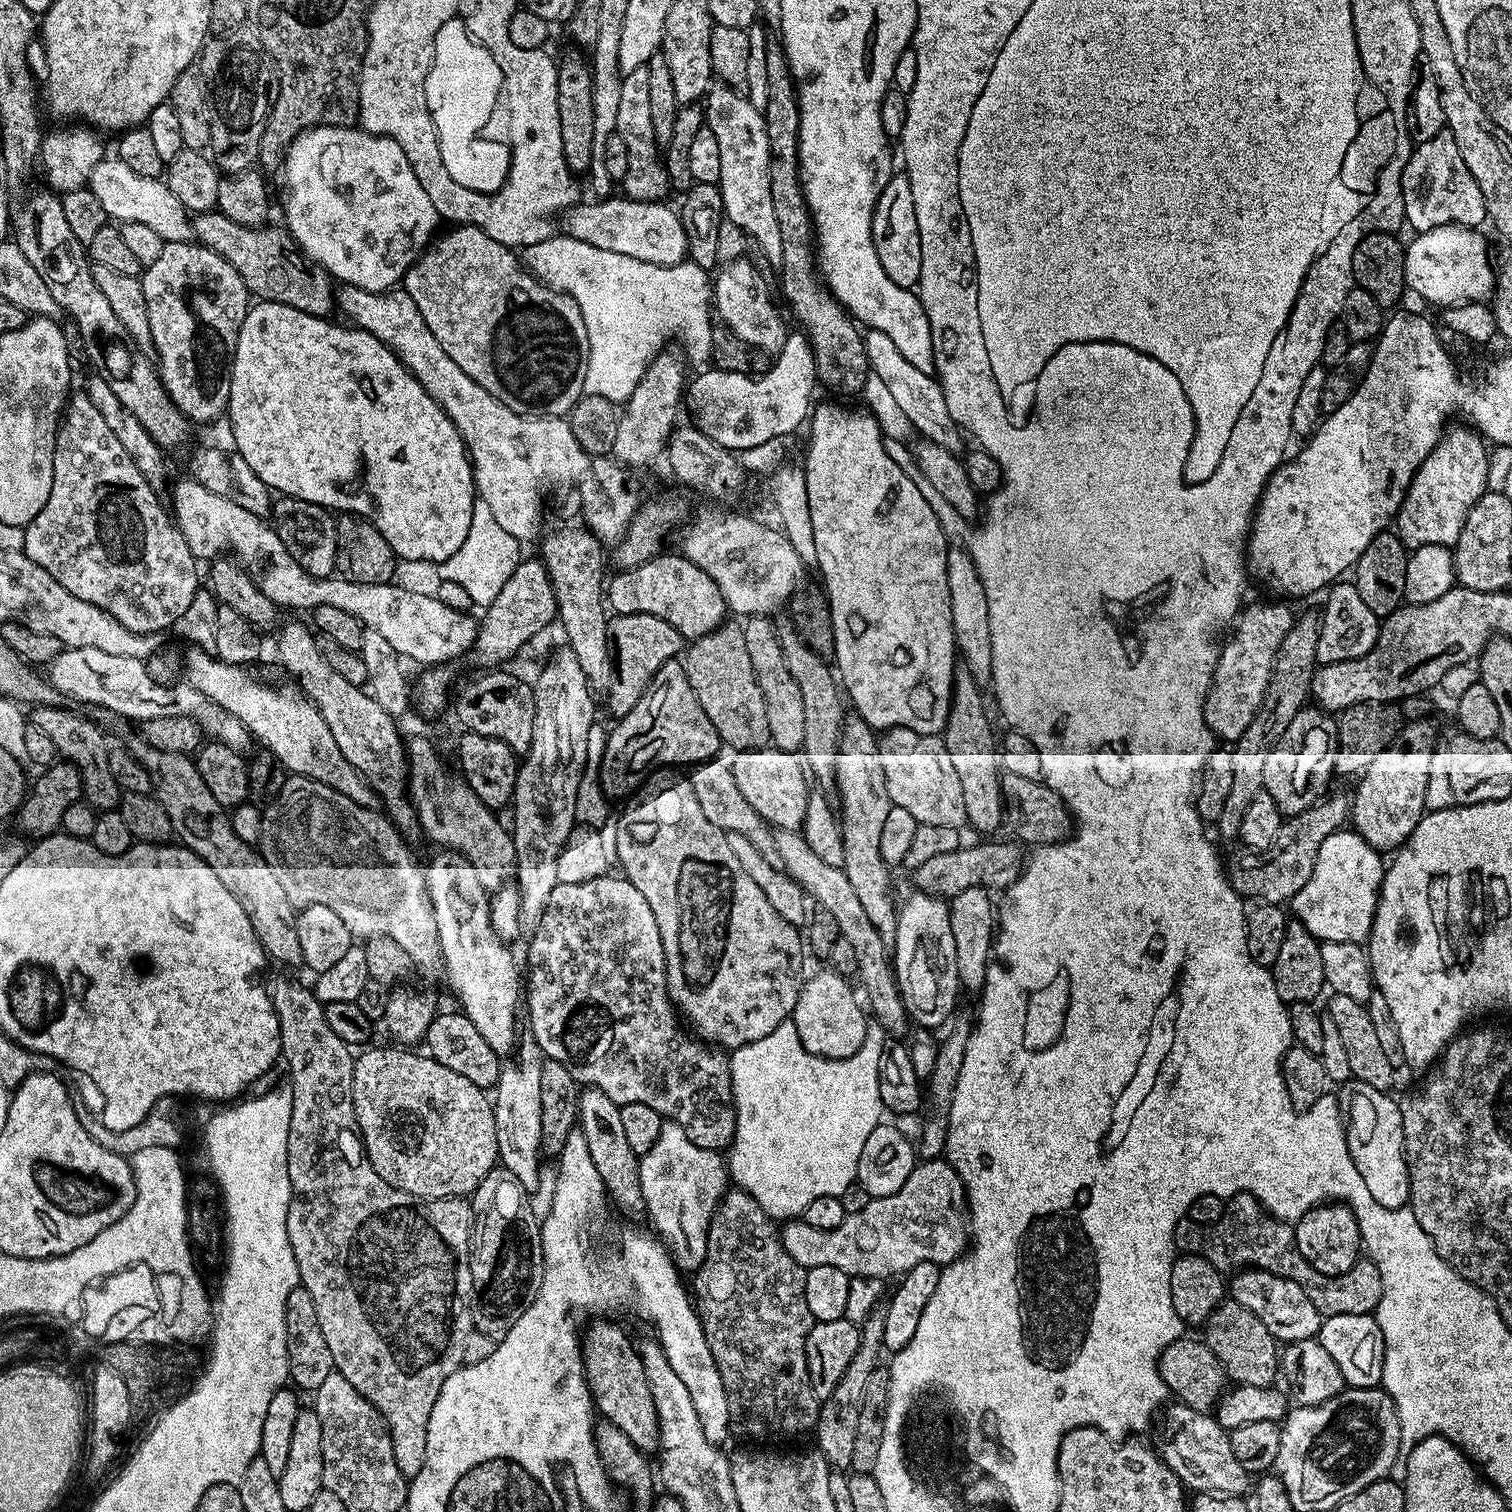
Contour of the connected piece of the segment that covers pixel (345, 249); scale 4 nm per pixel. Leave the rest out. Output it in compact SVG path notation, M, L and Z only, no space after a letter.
M317 124L314 128L308 128L305 132L298 133L292 140L287 152L284 153L284 220L289 236L296 242L297 248L308 257L313 264L321 264L327 270L333 281L341 285L349 284L358 286L362 290L371 292L386 292L395 289L404 279L404 275L410 270L410 266L433 243L437 235L436 227L442 224L442 217L438 210L434 210L434 202L430 202L430 194L422 190L422 182L418 182L418 174L414 174L412 163L406 158L402 146L394 142L389 136L375 136L364 131L359 126L340 128L336 124Z

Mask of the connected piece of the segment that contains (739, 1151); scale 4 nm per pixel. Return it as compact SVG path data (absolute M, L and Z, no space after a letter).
M782 1023L771 1036L758 1038L758 1042L750 1042L731 1053L736 1129L726 1167L731 1183L751 1193L754 1202L773 1221L803 1217L810 1202L817 1198L843 1197L857 1183L858 1158L864 1155L866 1138L881 1127L880 1115L886 1112L878 1090L878 1058L882 1058L885 1039L883 1028L870 1026L862 1046L850 1058L824 1060L810 1055L797 1040L796 1029Z

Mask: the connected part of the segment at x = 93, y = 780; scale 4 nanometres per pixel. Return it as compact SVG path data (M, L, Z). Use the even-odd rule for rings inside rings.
M35 705L28 714L28 721L39 726L53 739L57 755L69 764L73 764L82 778L83 799L100 812L113 811L120 803L122 789L114 782L114 774L110 774L110 743L104 737L99 723L93 719L86 720L76 712L70 712L61 705Z

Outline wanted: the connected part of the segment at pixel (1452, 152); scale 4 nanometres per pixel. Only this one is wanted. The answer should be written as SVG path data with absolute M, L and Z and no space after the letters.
M1447 130L1434 134L1430 142L1415 145L1407 162L1403 165L1400 179L1402 194L1403 219L1413 233L1434 230L1447 224L1461 224L1464 228L1476 228L1485 223L1486 213L1482 190L1478 190L1478 182L1474 182L1474 174L1462 159L1462 150L1454 142L1454 134Z

